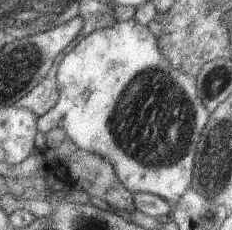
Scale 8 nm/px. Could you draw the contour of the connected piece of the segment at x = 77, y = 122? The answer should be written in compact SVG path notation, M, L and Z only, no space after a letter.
M133 17L125 22L117 22L117 25L113 25L113 27L99 29L82 40L62 61L58 82L62 93L61 101L46 116L40 117L40 131L47 134L51 129L66 129L70 137L83 149L103 154L103 157L107 157L113 163L115 169L118 170L123 183L133 193L147 192L165 197L173 205L173 211L175 211L179 201L183 201L187 191L194 186L194 177L198 169L198 149L203 132L206 131L207 124L210 123L212 116L207 99L202 96L202 93L199 93L198 77L193 77L193 75L189 75L189 73L185 73L181 69L175 69L171 59L165 57L165 53L163 53L160 37L155 35L147 25L143 25L136 17Z

